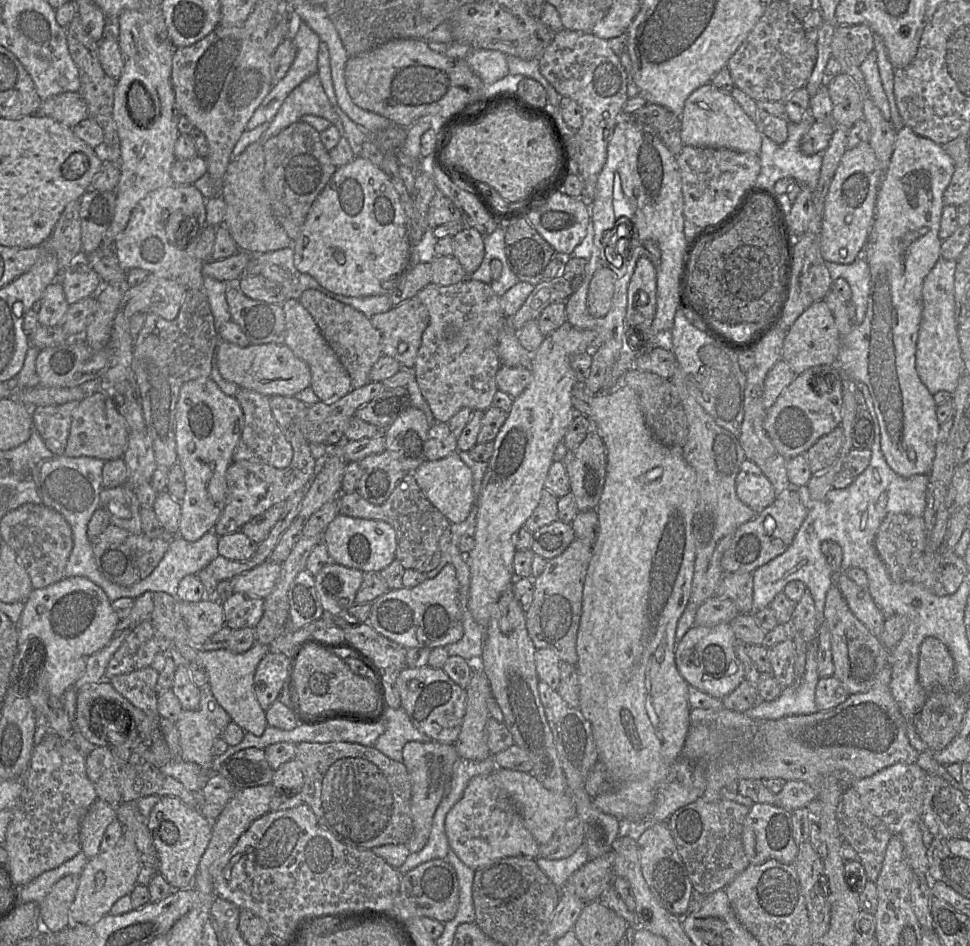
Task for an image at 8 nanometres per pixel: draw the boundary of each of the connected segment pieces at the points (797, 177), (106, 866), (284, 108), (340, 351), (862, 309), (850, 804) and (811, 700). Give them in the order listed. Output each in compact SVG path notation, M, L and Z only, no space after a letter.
M810 111L807 112L799 123L788 123L788 137L783 144L776 144L767 136L762 134L761 149L759 152L760 173L756 179L756 184L769 189L774 189L774 185L782 178L791 177L797 184L807 187L814 191L822 166L822 154L814 154L811 156L804 155L800 150L800 142L803 136L809 131L815 120Z
M124 828L124 833L116 846L89 859L80 874L76 896L70 907L72 924L93 925L109 914L111 907L118 899L132 892L137 884L141 867L135 833Z
M318 74L311 75L289 93L269 123L268 129L262 134L260 143L263 145L304 115L325 118L332 125L340 119L323 89Z
M315 289L305 290L299 301L311 314L322 336L335 351L340 362L347 370L351 379L352 389L362 387L371 382L371 369L382 355L382 350L381 335L372 326L370 319L353 307L329 298Z
M858 257L851 264L825 262L832 281L845 279L851 288L851 300L856 307L855 324L861 324L865 318L870 290L870 269L864 257Z
M852 787L847 788L841 795L836 811L836 820L843 841L847 842L858 854L859 861L865 869L867 879L876 882L892 833L880 818L873 815L867 809L858 793Z
M815 642L814 650L806 652L806 667L803 677L794 685L783 689L775 700L759 700L744 714L754 721L768 721L815 713L818 711L815 704L815 689L819 679L817 642Z

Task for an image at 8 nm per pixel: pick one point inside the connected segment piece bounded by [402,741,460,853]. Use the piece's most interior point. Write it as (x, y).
(430, 765)

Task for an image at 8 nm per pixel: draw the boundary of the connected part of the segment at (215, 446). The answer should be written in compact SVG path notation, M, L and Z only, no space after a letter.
M201 377L185 382L180 389L175 415L175 440L177 462L181 465L185 480L185 493L180 501L181 518L178 535L193 542L214 529L227 498L226 471L233 462L233 452L244 428L244 414L235 396L221 391L211 377Z

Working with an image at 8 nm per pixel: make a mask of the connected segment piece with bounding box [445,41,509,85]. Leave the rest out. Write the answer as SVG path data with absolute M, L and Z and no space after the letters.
M451 41L446 56L462 59L485 85L492 85L509 74L506 54L498 50L485 50Z

